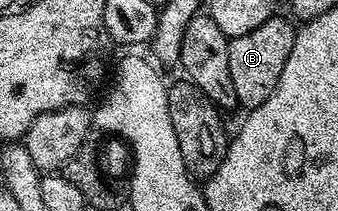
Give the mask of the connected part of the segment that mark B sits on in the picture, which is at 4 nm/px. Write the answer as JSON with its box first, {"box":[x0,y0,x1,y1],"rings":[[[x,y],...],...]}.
{"box":[229,16,296,111],"rings":[[[276,16],[265,20],[261,28],[253,28],[253,32],[245,32],[245,36],[237,36],[229,41],[229,73],[233,80],[233,88],[237,91],[239,106],[244,111],[255,110],[277,88],[277,80],[281,80],[281,72],[285,68],[285,60],[289,60],[289,52],[293,52],[296,23]]]}

